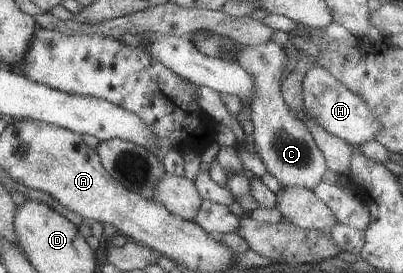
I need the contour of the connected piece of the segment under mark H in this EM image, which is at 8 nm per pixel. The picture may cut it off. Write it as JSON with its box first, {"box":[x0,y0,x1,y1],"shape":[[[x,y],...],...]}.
{"box":[299,67,382,146],"shape":[[[310,67],[306,71],[299,94],[305,113],[324,131],[347,141],[350,145],[358,146],[364,141],[370,141],[382,129],[378,119],[370,113],[368,105],[358,95],[348,91],[323,67]]]}

